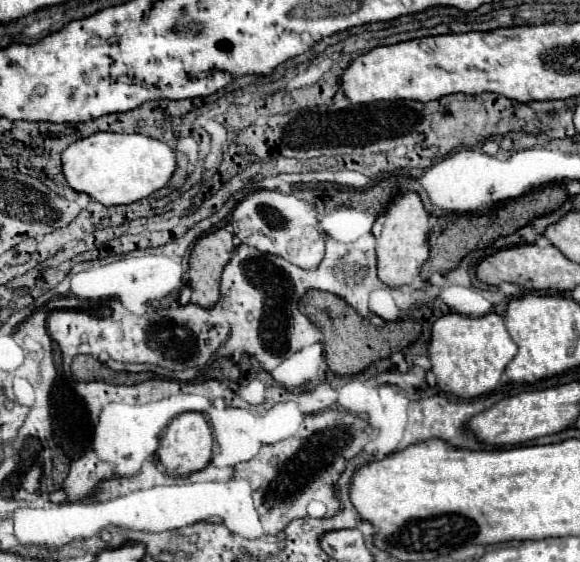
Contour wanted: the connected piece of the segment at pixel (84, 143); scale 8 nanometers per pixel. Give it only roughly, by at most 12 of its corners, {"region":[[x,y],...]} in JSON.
{"region":[[97,132],[61,154],[75,192],[103,206],[163,188],[175,152],[143,134]]}

